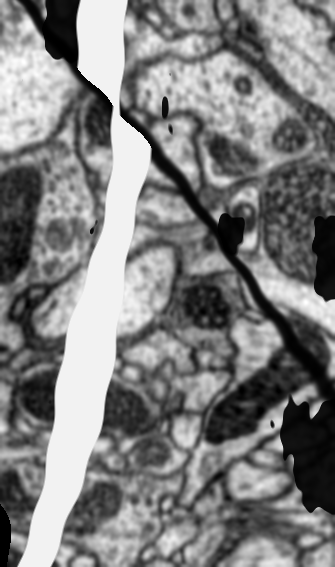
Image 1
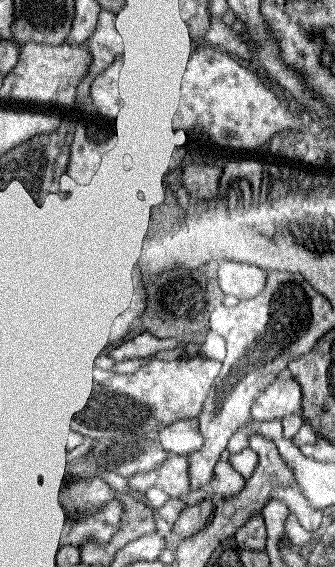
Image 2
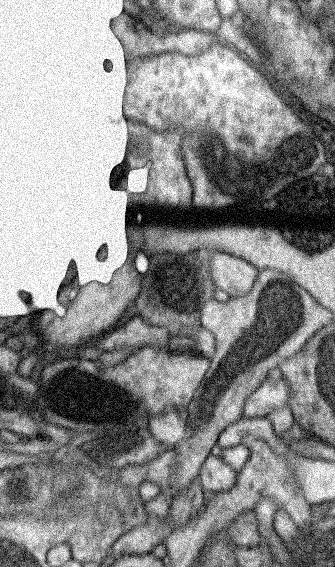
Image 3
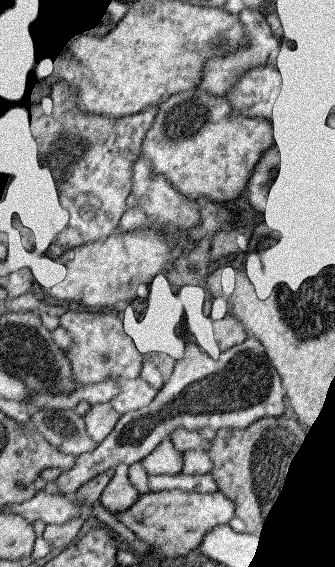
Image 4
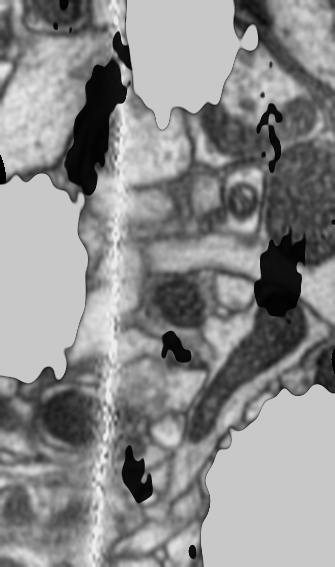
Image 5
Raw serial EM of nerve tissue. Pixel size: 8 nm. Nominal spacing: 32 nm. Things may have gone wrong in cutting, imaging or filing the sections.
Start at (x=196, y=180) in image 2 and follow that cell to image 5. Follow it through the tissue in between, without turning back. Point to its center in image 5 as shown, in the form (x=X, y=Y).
(x=206, y=195)

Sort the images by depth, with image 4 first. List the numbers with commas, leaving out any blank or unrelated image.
4, 1, 5, 3, 2

